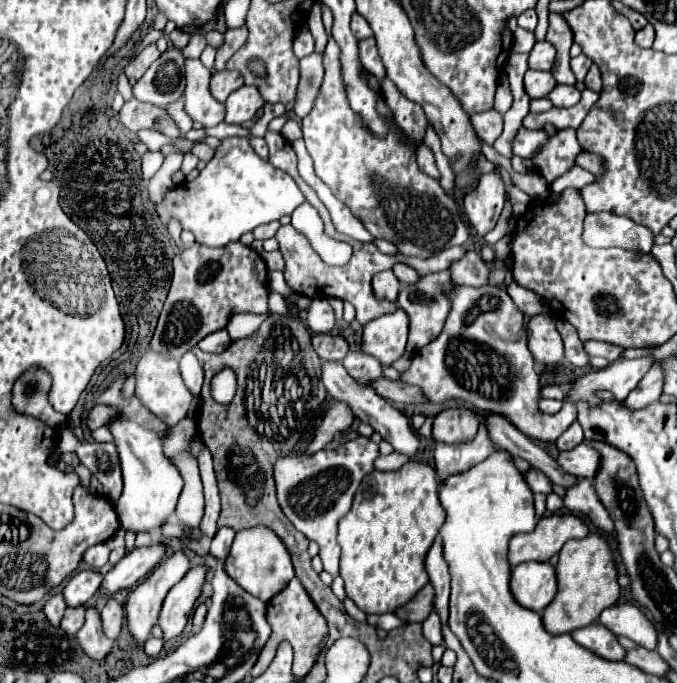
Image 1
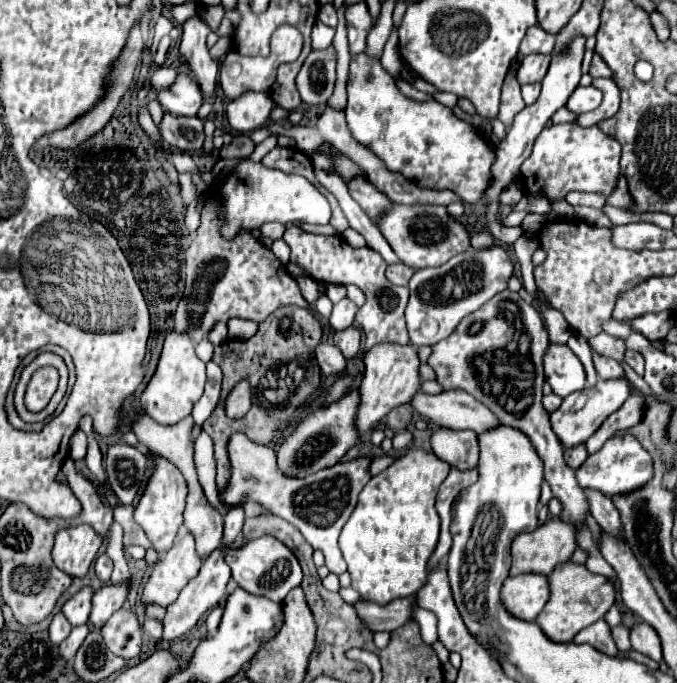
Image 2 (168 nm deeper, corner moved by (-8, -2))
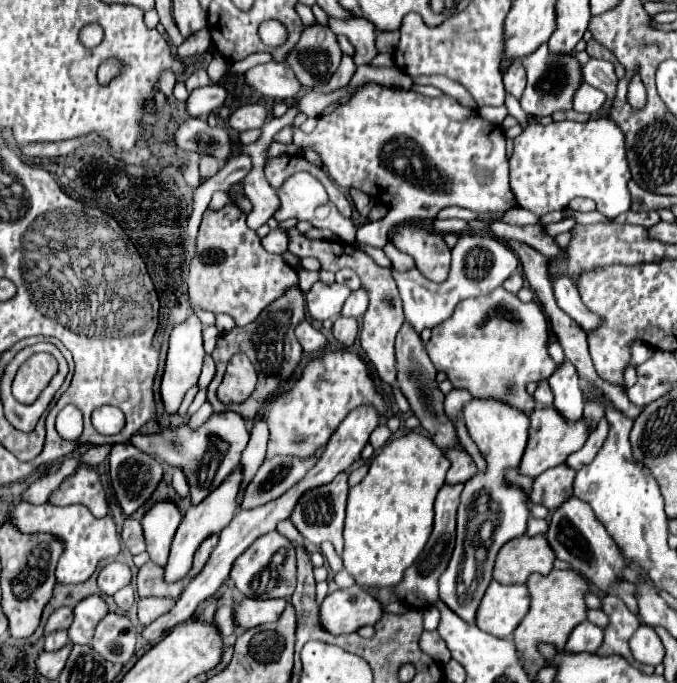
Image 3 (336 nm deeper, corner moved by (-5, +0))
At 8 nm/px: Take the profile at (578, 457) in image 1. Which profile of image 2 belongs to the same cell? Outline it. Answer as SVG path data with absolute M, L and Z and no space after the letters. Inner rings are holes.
M626 434L626 436L614 436L610 438L604 446L602 452L596 452L594 456L588 456L588 460L578 468L576 472L576 480L580 484L580 488L590 488L590 490L598 490L608 498L614 496L624 496L630 492L640 490L644 484L648 484L654 476L654 462L652 456L642 448L642 444Z

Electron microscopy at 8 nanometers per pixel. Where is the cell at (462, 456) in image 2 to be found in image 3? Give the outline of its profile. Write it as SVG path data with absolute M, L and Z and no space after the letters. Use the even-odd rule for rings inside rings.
M459 448L459 450L445 450L445 458L451 462L451 468L449 468L447 478L445 478L447 484L467 482L469 478L475 476L477 466L475 466L471 454L469 454L465 448Z

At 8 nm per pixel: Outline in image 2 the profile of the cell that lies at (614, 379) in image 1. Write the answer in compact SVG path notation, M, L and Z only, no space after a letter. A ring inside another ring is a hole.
M598 380L596 386L584 388L582 392L574 392L564 398L562 406L550 414L550 424L554 434L558 436L560 444L564 450L570 450L578 444L584 444L596 430L598 426L620 406L624 400L630 396L630 388L626 380Z

